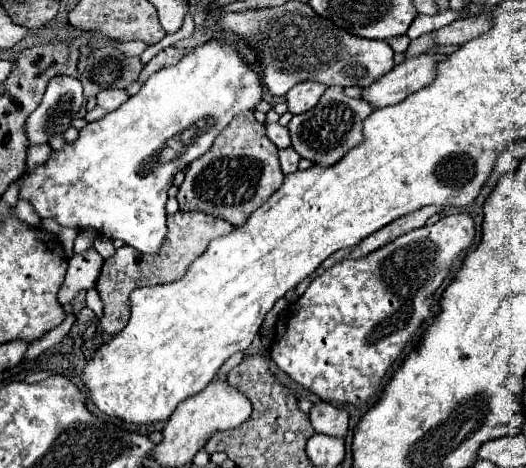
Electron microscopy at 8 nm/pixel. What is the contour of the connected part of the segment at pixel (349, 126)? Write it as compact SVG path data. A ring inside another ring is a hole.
M328 87L316 107L292 117L292 121L288 123L288 131L292 137L292 149L298 151L300 157L310 159L318 165L334 165L352 147L362 143L362 121L372 111L374 109L366 105L362 99L346 97L342 93L342 87Z

